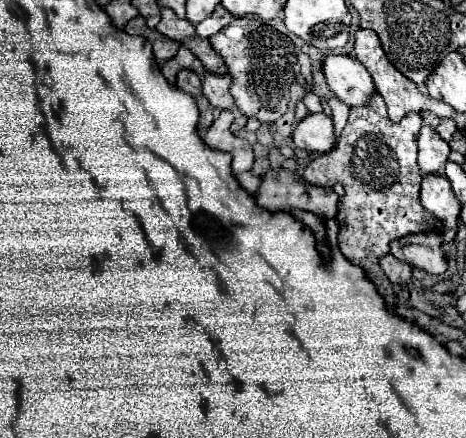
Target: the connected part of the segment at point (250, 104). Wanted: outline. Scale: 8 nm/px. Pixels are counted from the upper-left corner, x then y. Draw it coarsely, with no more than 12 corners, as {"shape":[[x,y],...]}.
{"shape":[[259,18],[209,40],[247,118],[271,124],[289,108],[297,54]]}

